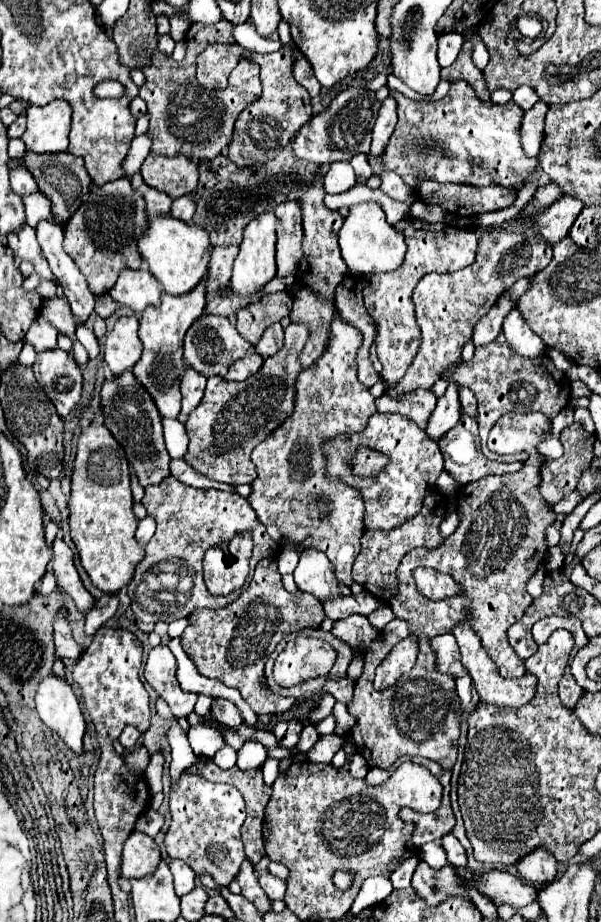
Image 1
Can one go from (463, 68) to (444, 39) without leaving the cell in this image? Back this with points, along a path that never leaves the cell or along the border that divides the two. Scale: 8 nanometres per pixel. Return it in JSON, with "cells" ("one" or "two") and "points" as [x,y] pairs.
{"cells":"two","points":[[440,69],[447,68],[451,66],[453,62],[456,62],[457,56],[461,51],[464,41]]}

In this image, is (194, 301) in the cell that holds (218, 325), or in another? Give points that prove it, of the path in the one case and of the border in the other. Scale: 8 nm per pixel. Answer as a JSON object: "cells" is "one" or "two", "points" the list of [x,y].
{"cells":"two","points":[[187,366],[186,361],[184,361],[184,339],[187,330],[189,330],[189,328],[197,320],[200,320],[204,316],[204,313]]}

